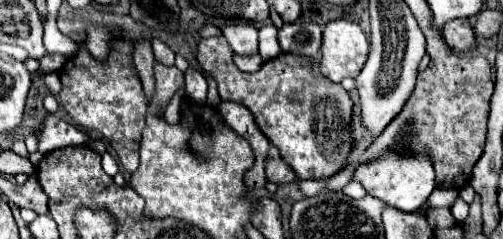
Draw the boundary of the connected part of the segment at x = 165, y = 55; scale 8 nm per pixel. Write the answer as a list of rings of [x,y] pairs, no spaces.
[[[152,39],[152,49],[154,49],[154,57],[158,63],[174,65],[174,53],[172,53],[172,49],[168,49],[168,45],[164,41]]]

